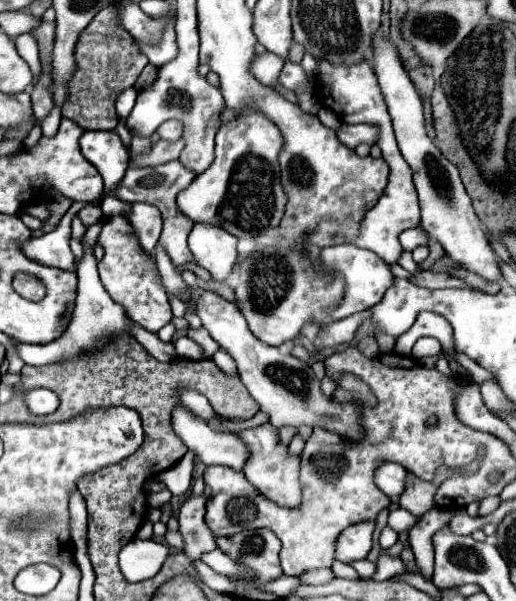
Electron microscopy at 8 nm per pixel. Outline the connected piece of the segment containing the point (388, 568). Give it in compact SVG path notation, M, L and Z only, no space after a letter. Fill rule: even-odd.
M385 551L379 555L379 561L377 561L377 573L373 575L375 581L383 581L383 579L391 579L393 575L397 573L405 573L407 571L407 565L403 563L401 557L393 557L393 555L387 555Z

